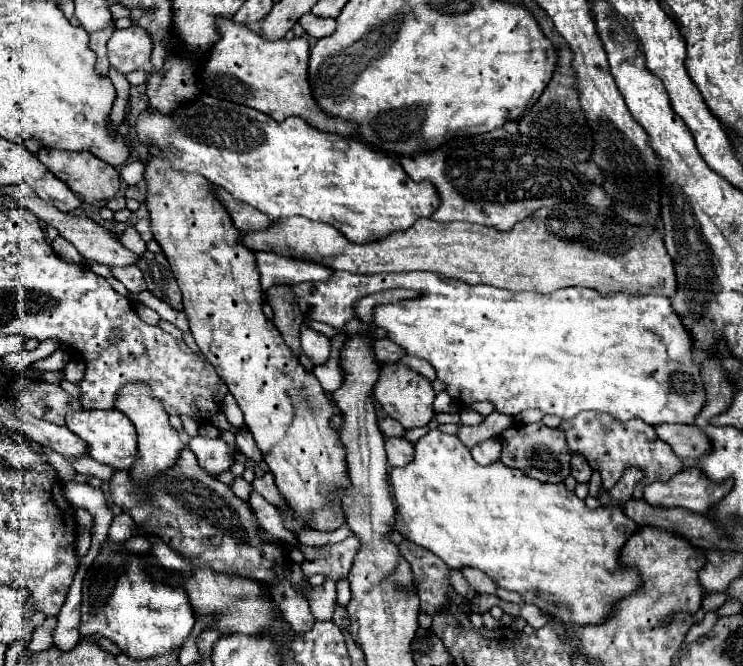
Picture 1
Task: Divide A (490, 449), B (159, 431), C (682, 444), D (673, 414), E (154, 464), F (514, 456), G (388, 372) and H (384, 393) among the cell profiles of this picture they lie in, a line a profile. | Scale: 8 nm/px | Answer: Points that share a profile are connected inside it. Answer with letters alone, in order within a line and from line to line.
A
B E
C
D
F
G H

